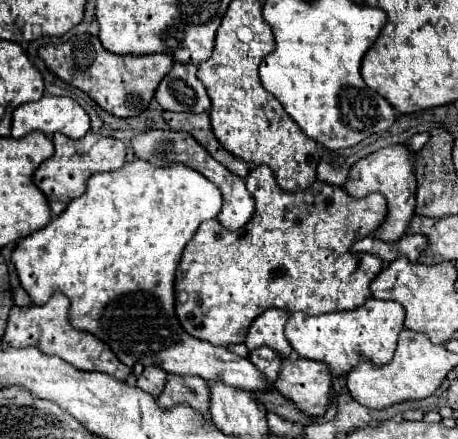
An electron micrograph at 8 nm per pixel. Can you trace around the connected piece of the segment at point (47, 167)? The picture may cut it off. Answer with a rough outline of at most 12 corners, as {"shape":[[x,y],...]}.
{"shape":[[93,131],[55,133],[53,157],[35,173],[53,217],[93,173],[125,163],[125,145]]}

